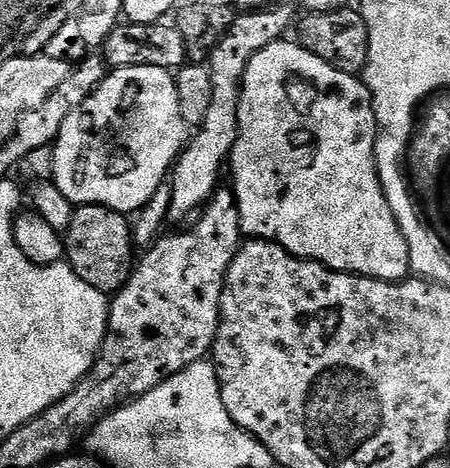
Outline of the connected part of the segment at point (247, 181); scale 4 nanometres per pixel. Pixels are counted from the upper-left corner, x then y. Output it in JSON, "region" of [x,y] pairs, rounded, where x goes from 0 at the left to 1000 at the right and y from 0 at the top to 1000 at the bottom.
{"region":[[[627,85],[607,90],[593,103],[584,103],[584,111],[567,111],[567,120],[558,120],[558,128],[549,137],[549,154],[540,162],[540,188],[536,190],[536,220],[531,222],[531,282],[527,297],[518,310],[518,327],[513,331],[513,355],[518,346],[518,389],[513,387],[513,404],[522,410],[527,434],[531,436],[531,470],[536,472],[536,498],[562,513],[584,517],[616,517],[638,538],[647,538],[660,551],[678,551],[684,560],[704,560],[713,568],[722,568],[729,577],[756,577],[762,585],[798,585],[807,594],[840,594],[853,603],[896,603],[911,592],[913,571],[909,564],[909,524],[896,504],[896,496],[882,476],[878,453],[869,444],[869,436],[856,417],[856,404],[847,400],[847,378],[838,374],[838,250],[833,248],[833,231],[829,229],[829,207],[818,184],[796,160],[773,158],[753,145],[744,145],[736,137],[727,137],[718,128],[709,128],[709,120],[700,120],[691,111],[682,111],[658,88]]]}

